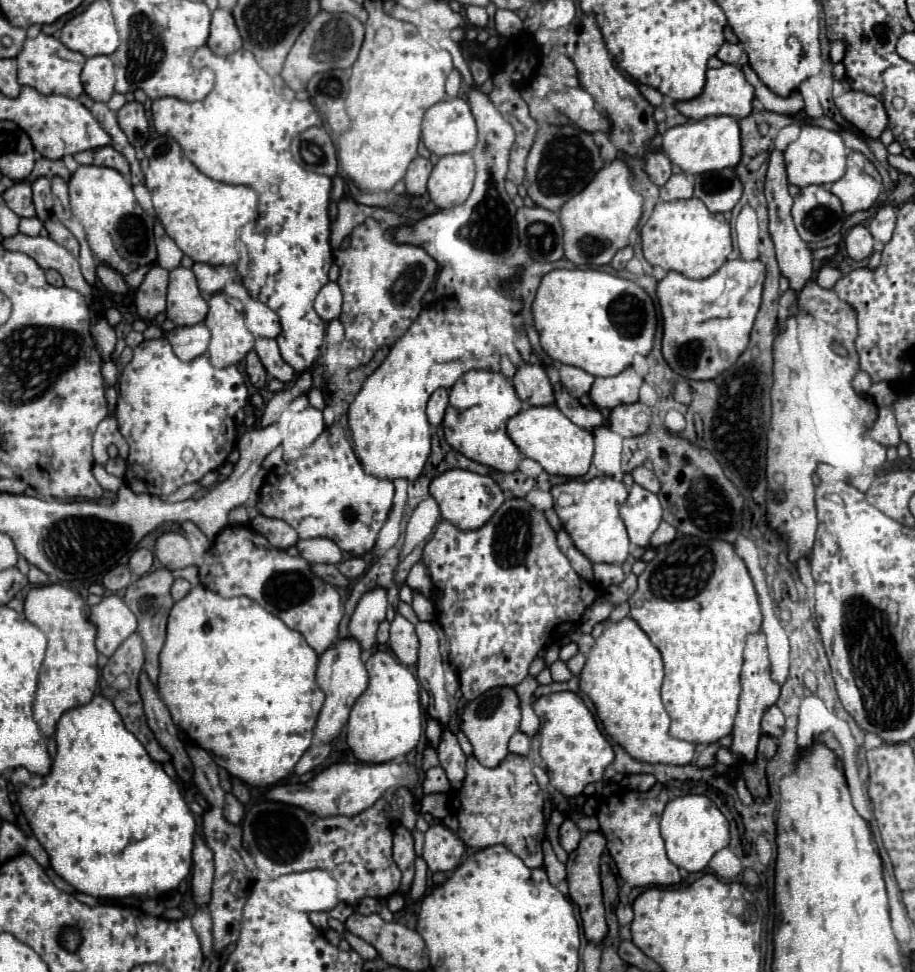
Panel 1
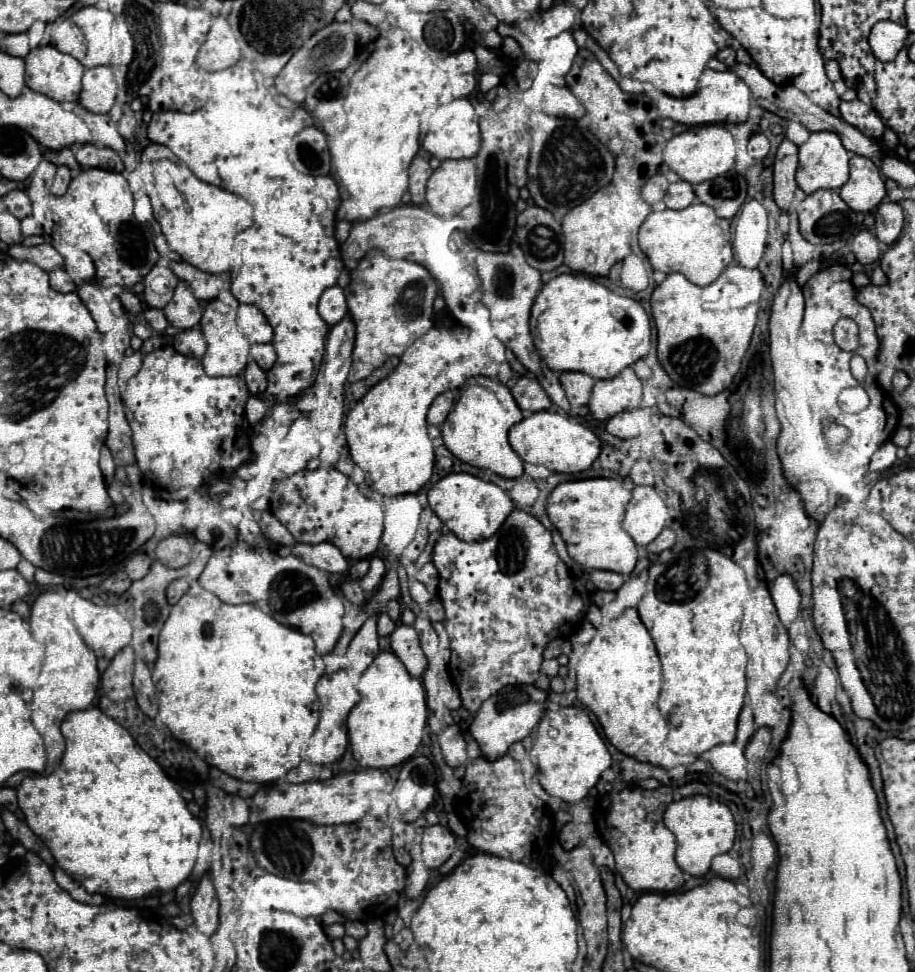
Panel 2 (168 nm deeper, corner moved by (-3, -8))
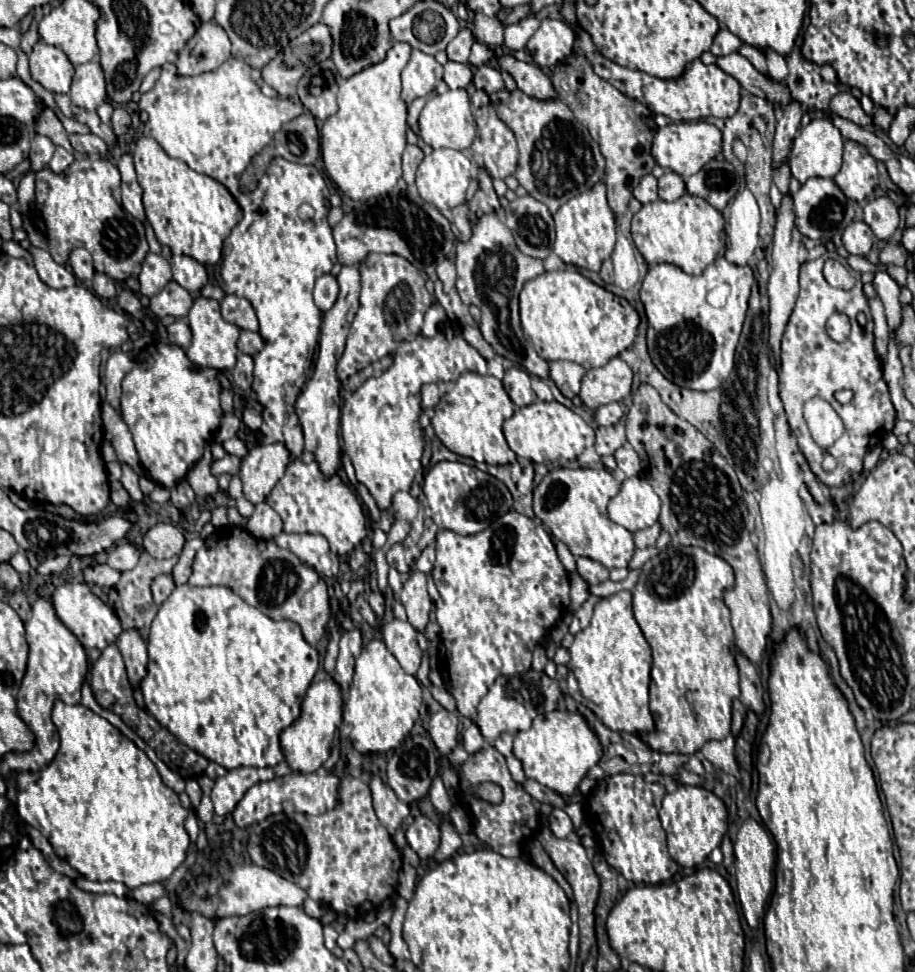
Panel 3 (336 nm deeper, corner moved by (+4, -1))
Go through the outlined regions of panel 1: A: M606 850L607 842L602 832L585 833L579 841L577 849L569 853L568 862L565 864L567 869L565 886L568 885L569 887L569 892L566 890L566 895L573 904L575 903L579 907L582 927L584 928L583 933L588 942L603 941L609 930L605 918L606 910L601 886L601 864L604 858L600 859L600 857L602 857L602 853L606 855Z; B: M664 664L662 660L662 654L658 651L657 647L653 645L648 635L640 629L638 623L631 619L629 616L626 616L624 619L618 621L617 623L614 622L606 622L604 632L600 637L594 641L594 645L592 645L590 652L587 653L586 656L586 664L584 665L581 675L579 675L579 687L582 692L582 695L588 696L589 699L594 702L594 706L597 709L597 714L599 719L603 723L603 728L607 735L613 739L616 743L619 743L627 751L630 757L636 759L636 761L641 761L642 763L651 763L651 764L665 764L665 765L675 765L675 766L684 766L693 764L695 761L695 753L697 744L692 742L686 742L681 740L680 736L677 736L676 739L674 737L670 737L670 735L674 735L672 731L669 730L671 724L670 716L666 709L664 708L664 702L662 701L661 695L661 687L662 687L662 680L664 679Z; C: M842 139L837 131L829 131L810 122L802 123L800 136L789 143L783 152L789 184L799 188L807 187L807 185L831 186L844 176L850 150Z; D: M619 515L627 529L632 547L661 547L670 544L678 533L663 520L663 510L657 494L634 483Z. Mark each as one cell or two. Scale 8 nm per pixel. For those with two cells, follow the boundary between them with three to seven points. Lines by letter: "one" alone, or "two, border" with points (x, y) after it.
A: one
B: one
C: one
D: two, border (662, 519), (649, 538), (650, 545)

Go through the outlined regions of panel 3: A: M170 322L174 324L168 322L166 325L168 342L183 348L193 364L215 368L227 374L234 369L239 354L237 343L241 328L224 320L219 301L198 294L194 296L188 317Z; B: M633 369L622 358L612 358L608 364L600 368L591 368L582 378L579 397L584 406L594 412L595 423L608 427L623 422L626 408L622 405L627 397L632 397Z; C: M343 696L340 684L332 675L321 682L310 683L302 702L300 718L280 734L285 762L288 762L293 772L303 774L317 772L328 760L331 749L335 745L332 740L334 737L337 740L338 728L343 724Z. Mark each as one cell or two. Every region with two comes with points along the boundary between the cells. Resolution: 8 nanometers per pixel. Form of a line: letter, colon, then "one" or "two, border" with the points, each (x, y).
A: two, border (186, 318), (186, 323), (191, 331), (191, 341), (184, 350)
B: two, border (621, 404), (616, 401), (605, 403), (594, 412)
C: one

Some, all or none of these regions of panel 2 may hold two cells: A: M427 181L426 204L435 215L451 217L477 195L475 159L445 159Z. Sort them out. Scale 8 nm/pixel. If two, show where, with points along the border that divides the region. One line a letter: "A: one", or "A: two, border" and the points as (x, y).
A: one

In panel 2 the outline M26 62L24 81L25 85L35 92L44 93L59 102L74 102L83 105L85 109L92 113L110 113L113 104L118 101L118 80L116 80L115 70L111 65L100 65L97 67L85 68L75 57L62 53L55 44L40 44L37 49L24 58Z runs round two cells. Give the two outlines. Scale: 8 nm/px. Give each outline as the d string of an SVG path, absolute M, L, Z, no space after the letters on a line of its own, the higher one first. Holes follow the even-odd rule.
M40 44L37 49L24 58L26 62L24 81L25 85L35 92L44 93L59 102L79 102L82 91L82 78L85 73L85 66L75 57L62 53L55 44Z
M111 65L86 68L78 104L92 113L109 114L119 99L118 89L118 80Z

